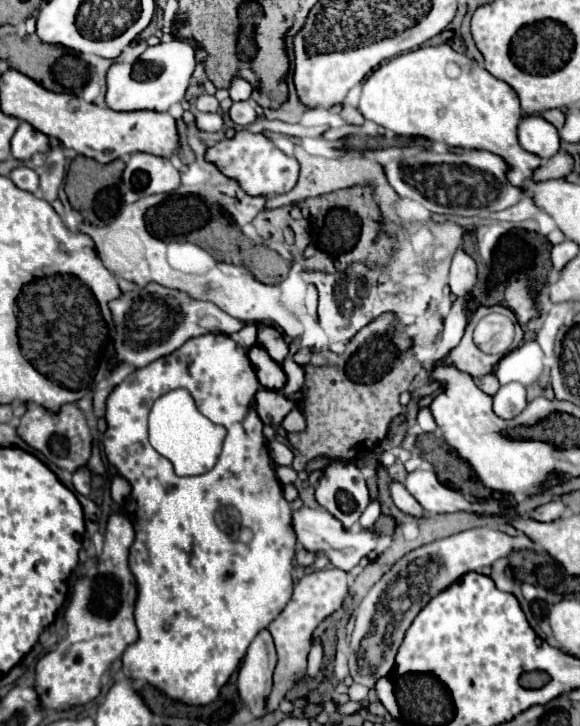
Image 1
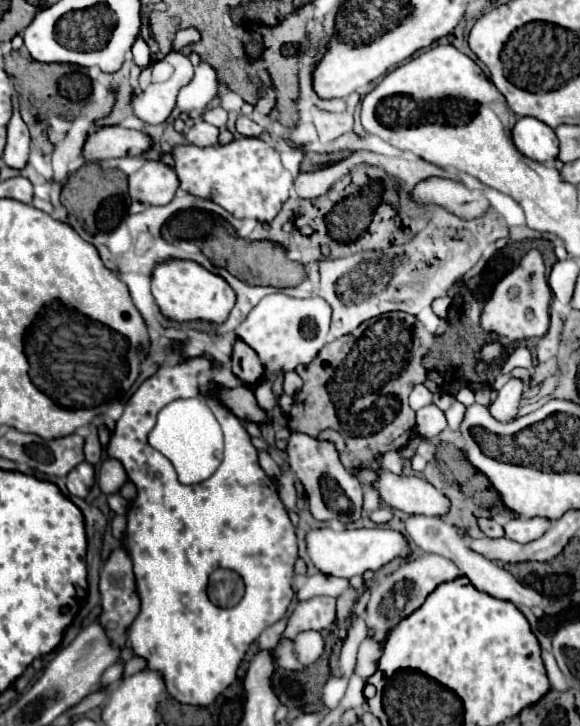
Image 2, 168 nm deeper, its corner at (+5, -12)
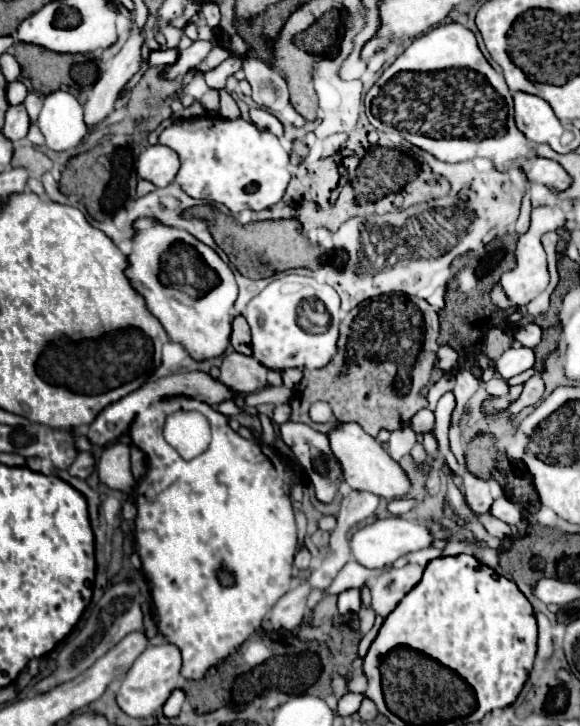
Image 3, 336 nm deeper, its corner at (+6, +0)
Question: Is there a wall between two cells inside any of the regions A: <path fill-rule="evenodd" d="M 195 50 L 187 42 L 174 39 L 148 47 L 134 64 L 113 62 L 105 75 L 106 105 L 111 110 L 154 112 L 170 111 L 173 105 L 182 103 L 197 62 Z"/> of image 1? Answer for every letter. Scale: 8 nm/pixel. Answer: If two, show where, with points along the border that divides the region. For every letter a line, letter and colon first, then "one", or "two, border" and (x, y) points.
A: one

